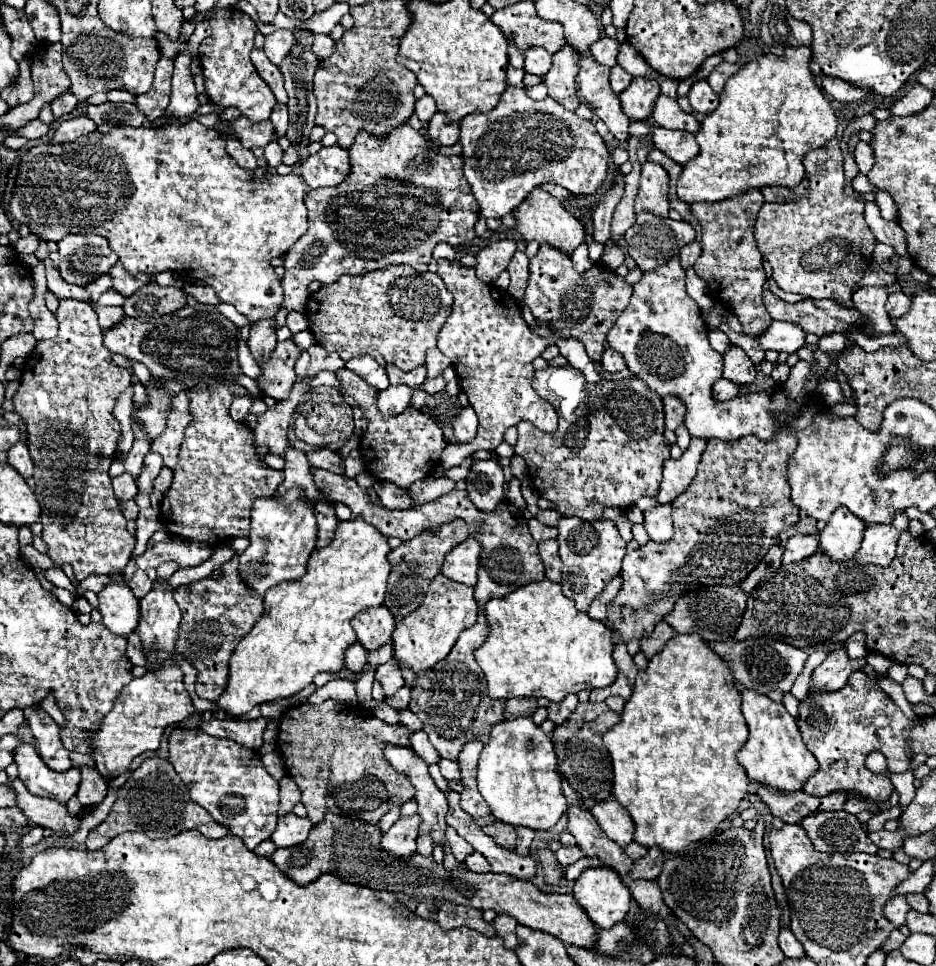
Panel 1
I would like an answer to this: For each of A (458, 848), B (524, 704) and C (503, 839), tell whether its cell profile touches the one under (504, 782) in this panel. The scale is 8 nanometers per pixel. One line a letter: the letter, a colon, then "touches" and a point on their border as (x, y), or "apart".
A: apart
B: touches (518, 717)
C: touches (507, 823)

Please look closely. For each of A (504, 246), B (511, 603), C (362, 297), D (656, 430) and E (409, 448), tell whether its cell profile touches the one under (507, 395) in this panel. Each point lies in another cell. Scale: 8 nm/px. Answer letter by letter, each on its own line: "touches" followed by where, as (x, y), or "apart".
A: touches (480, 279)
B: apart
C: touches (451, 305)
D: touches (549, 403)
E: touches (441, 454)

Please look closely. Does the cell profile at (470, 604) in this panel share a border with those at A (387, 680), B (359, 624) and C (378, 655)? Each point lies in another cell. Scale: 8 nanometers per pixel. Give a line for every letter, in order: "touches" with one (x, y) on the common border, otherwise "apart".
A: touches (397, 663)
B: touches (392, 631)
C: touches (393, 648)

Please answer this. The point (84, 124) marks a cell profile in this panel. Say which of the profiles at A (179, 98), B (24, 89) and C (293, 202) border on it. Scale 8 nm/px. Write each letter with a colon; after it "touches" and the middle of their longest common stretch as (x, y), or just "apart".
A: apart
B: apart
C: touches (74, 139)

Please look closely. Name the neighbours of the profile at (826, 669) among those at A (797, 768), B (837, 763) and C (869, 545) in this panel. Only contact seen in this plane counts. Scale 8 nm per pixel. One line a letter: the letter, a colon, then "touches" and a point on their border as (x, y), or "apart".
A: apart
B: touches (838, 689)
C: apart

